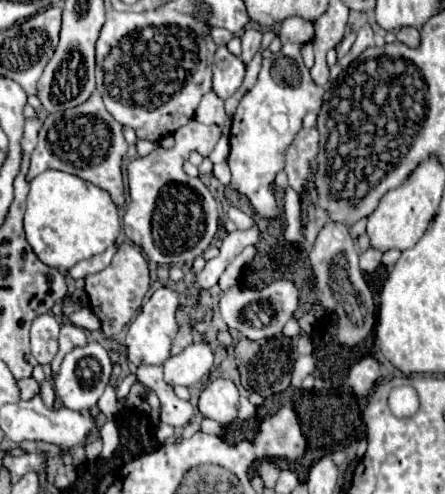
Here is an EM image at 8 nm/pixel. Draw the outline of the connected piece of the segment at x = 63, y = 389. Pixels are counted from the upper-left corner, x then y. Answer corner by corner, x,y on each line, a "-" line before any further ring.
88,340
86,346
78,346
64,356
60,370
54,376
56,396
70,410
92,408
92,406
96,406
96,400
100,398
100,394
104,392
104,388
108,384
110,372
112,372
112,362
110,362
108,350
102,344
98,344
96,340

